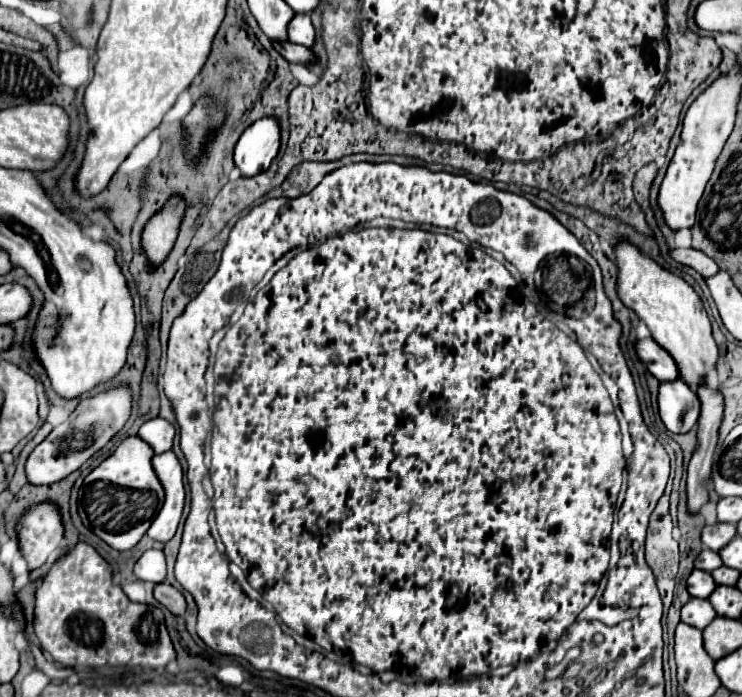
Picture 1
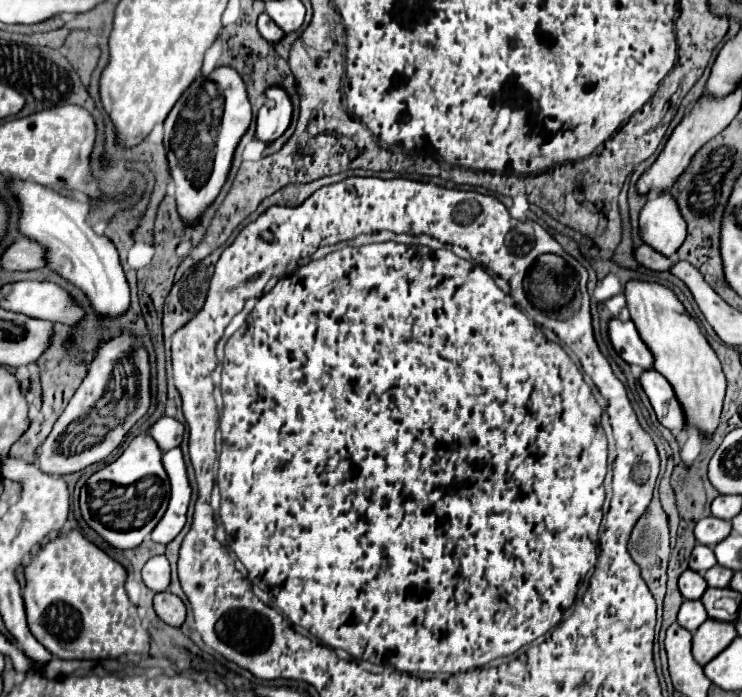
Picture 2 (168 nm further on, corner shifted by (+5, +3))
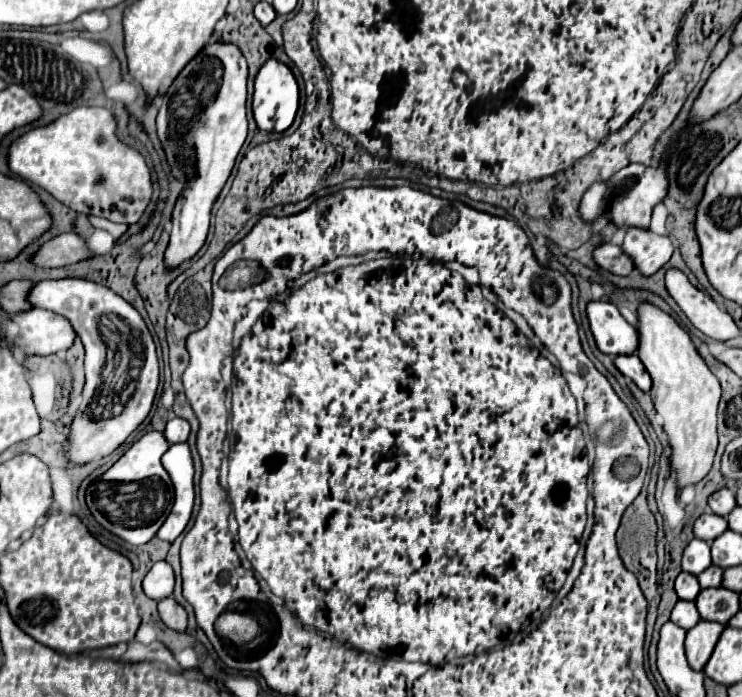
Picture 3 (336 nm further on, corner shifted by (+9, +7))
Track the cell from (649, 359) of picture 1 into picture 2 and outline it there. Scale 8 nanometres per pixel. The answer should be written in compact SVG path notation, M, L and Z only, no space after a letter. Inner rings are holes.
M612 318L608 322L608 338L610 338L614 350L620 354L620 358L624 362L642 366L644 370L652 368L654 356L646 348L646 344L640 340L640 336L638 336L636 326L634 326L632 320L622 322L618 318Z

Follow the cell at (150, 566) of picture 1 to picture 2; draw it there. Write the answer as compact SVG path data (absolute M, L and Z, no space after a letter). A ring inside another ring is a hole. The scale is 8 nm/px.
M166 556L150 558L142 568L142 580L152 592L164 592L170 586L170 564Z

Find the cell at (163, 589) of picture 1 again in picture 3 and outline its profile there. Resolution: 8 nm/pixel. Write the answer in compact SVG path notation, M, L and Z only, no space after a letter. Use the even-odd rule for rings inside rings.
M168 596L168 598L158 602L158 614L160 614L162 622L168 628L172 628L176 632L184 632L186 630L186 620L188 620L186 610L172 596Z

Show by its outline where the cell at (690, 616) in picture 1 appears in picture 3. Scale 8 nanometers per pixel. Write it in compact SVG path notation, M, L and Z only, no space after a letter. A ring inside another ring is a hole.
M678 600L678 604L672 610L672 618L674 624L678 624L684 630L690 630L692 626L696 626L700 622L700 614L694 602L686 602L686 600Z

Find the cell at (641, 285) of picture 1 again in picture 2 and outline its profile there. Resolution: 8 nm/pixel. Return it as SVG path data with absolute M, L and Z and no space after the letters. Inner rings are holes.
M632 280L626 284L626 302L630 318L638 328L640 338L654 352L654 370L658 370L676 392L684 408L684 424L694 426L702 438L712 438L720 424L722 402L726 394L726 376L720 360L706 342L700 326L688 316L682 302L666 286Z

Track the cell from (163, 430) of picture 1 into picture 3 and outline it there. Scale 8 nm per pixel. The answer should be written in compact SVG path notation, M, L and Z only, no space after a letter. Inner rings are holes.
M172 418L166 422L166 428L164 428L164 436L170 444L174 442L186 442L188 440L188 434L190 434L190 424L184 420L184 418Z

